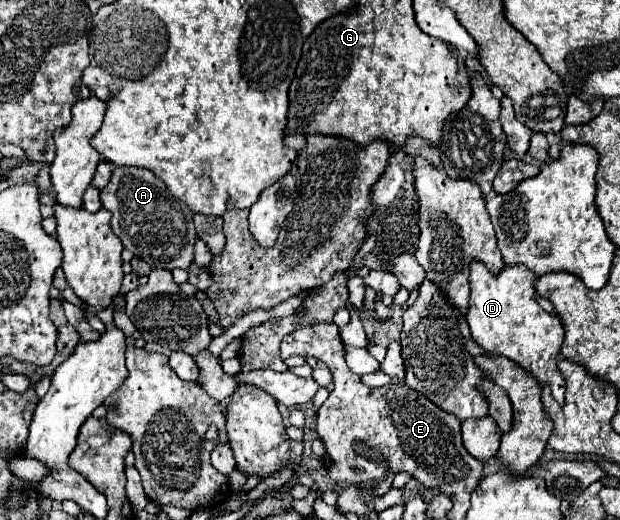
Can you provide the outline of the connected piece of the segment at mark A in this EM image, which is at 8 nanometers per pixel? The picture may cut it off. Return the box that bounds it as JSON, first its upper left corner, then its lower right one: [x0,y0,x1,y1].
[102,167,196,269]

